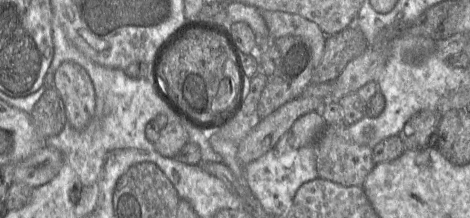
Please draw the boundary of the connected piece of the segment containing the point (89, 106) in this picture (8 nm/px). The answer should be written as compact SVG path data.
M65 61L54 74L54 86L63 100L67 122L75 129L85 128L96 108L94 85L86 70Z

